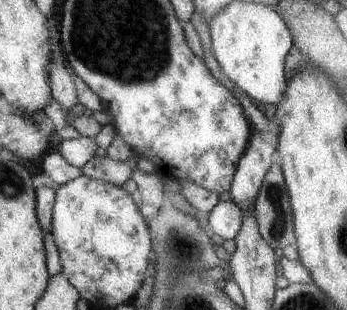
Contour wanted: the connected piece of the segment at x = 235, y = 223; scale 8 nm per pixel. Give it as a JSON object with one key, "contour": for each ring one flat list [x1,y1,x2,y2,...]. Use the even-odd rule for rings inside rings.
{"contour":[[221,201,209,213,209,227,213,234,225,239,236,239,244,223,243,211,233,201]]}

